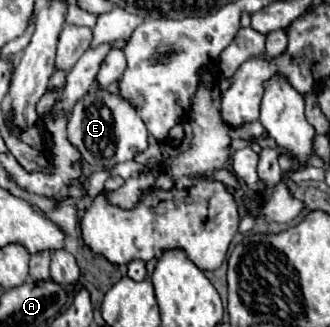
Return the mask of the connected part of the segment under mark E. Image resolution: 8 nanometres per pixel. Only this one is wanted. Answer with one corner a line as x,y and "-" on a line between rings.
92,90
82,96
70,112
68,140
80,148
84,162
92,168
112,168
118,162
132,160
138,152
148,148
148,130
132,104
120,94
108,90

